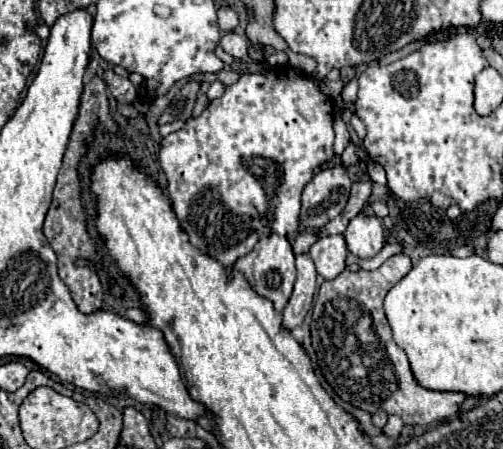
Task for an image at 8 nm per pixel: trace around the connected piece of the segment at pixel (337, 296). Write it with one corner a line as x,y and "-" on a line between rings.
396,254
378,270
344,270
334,280
324,282
312,310
312,346
324,380
344,402
370,414
378,410
396,414
410,426
436,426
456,416
466,396
460,392
432,392
422,388
412,376
406,352
392,340
382,302
388,290
400,282
410,268
410,256

